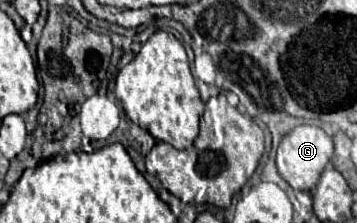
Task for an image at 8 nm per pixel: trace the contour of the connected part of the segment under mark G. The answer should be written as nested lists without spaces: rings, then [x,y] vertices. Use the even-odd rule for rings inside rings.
[[[299,125],[291,133],[287,133],[277,149],[277,171],[279,175],[293,187],[301,191],[309,191],[317,185],[321,171],[329,163],[333,155],[333,139],[315,125]]]

